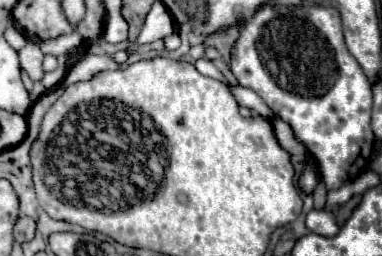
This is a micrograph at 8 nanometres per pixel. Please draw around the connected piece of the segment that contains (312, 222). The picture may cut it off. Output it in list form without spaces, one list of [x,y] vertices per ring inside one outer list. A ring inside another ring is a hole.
[[[310,211],[306,215],[306,227],[308,231],[312,233],[320,233],[322,237],[334,237],[338,233],[338,225],[336,225],[336,219],[330,211]]]

